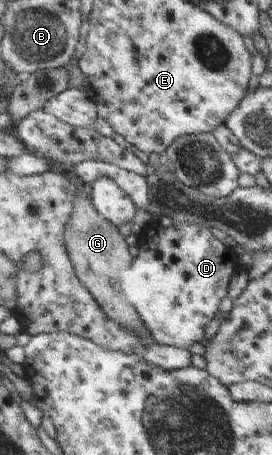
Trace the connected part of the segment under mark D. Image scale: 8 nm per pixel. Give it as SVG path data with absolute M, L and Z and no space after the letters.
M153 218L139 234L140 254L131 267L120 273L121 290L138 311L147 329L159 345L168 345L187 349L189 344L203 338L203 328L209 324L217 312L217 304L225 296L223 288L237 268L237 258L232 248L223 248L221 242L215 242L209 236L209 229L186 223L174 224L165 228L157 218Z

